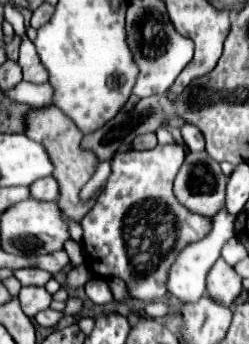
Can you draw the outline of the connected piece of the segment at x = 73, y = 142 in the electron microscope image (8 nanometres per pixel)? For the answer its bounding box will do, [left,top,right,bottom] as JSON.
[28,106,102,222]

